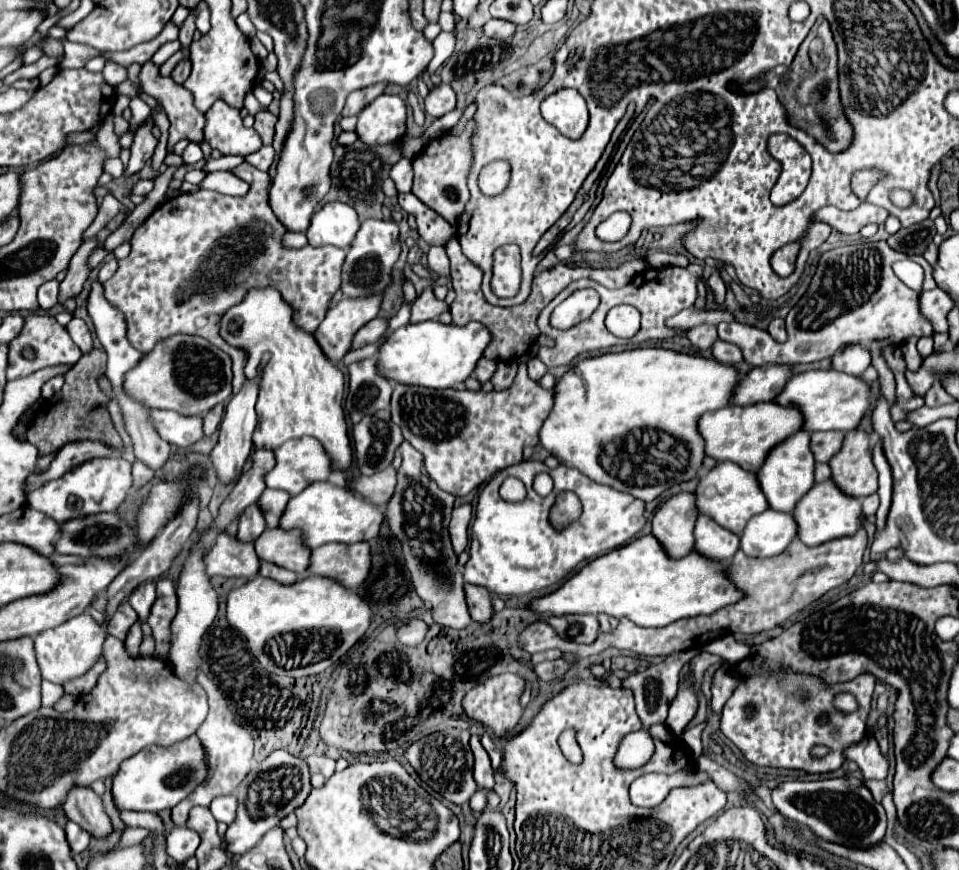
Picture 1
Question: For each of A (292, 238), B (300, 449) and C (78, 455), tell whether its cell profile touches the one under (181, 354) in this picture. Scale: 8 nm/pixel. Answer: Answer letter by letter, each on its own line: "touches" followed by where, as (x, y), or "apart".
A: apart
B: apart
C: apart

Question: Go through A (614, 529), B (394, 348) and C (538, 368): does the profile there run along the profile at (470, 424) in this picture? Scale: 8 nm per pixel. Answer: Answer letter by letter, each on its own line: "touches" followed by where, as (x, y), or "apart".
A: touches (497, 472)
B: touches (427, 387)
C: touches (528, 374)

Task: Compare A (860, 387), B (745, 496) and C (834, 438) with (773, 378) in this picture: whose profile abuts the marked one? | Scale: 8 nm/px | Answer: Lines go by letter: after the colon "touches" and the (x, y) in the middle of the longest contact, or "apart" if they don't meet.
A: touches (784, 386)
B: apart
C: apart

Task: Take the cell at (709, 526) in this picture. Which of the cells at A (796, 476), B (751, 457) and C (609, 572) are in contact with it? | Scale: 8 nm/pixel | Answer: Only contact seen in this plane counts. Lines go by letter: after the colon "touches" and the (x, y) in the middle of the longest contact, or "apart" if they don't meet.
A: apart
B: apart
C: touches (708, 558)

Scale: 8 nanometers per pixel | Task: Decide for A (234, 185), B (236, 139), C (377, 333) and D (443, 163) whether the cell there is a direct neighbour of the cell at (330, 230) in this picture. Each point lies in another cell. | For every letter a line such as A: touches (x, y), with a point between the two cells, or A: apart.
A: apart
B: apart
C: apart
D: apart

